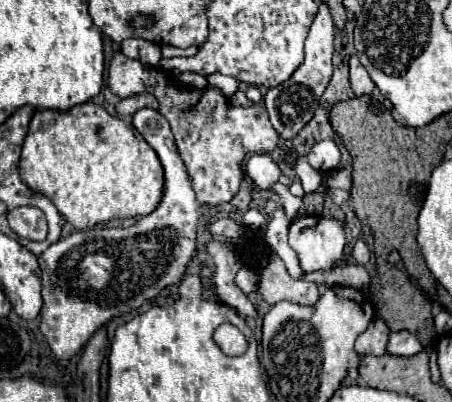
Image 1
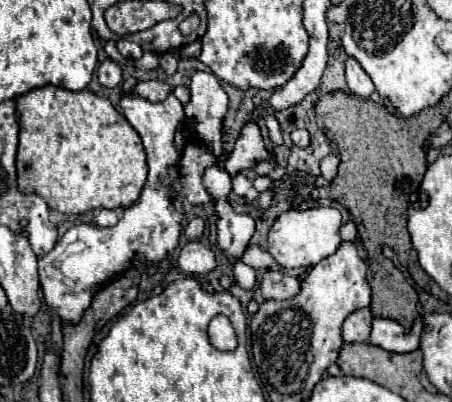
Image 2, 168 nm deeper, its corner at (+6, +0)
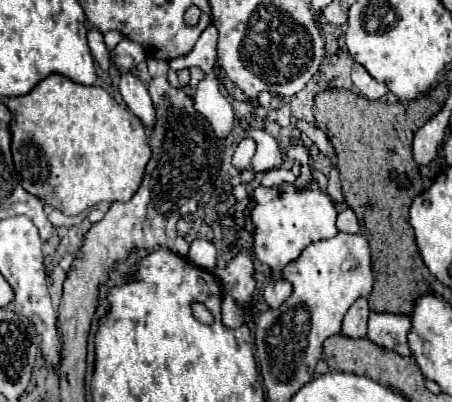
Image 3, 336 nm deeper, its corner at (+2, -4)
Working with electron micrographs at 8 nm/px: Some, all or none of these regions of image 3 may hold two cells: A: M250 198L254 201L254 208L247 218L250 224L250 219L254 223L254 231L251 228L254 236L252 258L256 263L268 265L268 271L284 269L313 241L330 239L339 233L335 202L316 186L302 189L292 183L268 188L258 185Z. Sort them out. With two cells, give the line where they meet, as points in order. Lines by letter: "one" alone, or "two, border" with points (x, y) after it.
A: one

